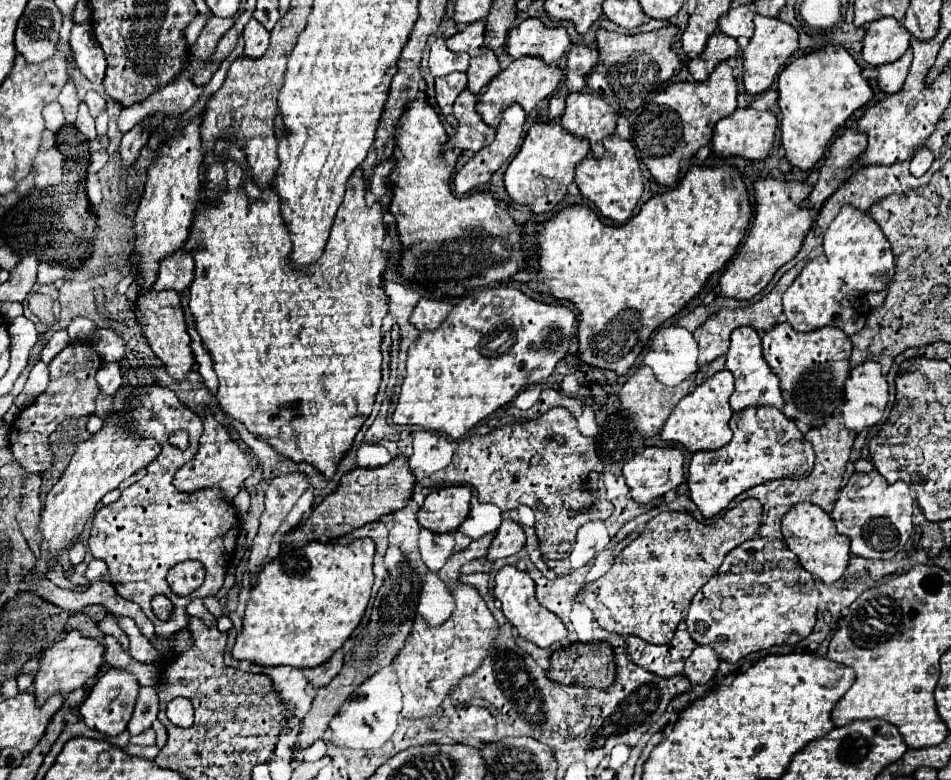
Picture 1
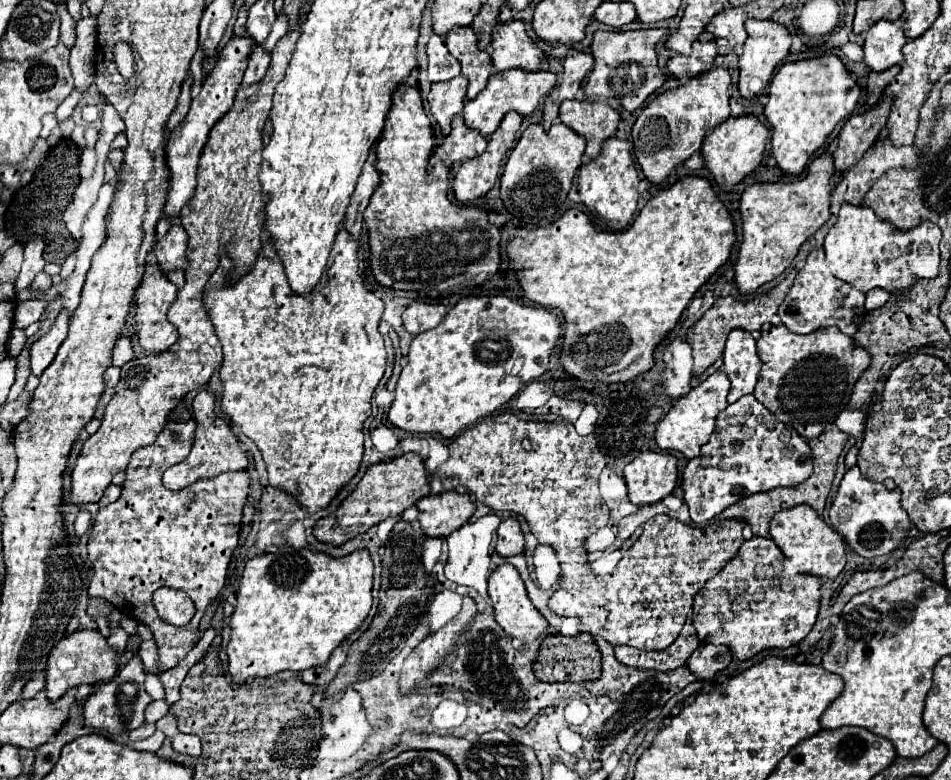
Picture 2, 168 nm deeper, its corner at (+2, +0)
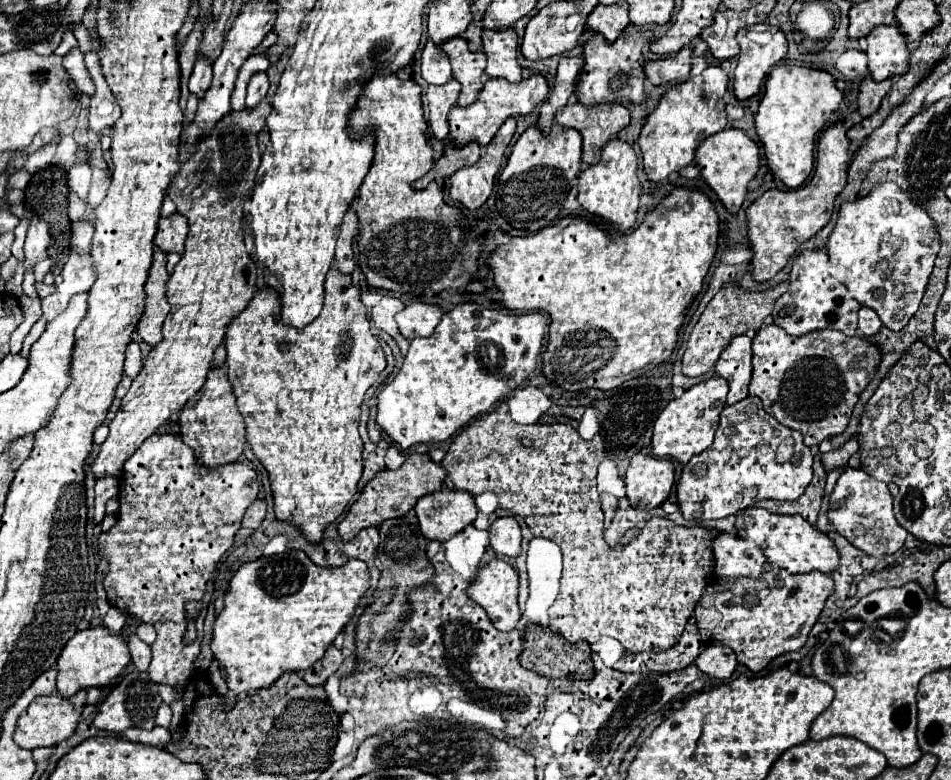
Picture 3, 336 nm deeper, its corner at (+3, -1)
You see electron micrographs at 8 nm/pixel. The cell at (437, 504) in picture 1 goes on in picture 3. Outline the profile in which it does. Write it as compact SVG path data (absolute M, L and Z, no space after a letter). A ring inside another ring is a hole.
M441 488L419 498L415 510L423 536L439 542L449 540L455 532L473 524L477 516L473 496L463 490L449 488Z

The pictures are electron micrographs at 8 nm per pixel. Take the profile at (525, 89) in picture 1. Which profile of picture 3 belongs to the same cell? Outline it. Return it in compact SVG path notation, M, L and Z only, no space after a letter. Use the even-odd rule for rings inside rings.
M531 74L527 80L517 82L517 84L509 84L503 78L489 78L485 82L483 90L479 92L477 100L471 106L465 106L465 108L453 106L451 108L451 114L447 116L447 120L449 120L447 142L453 146L465 146L469 142L477 142L479 146L487 146L507 118L531 114L531 110L535 106L539 106L547 98L547 94L549 94L549 86L541 74Z

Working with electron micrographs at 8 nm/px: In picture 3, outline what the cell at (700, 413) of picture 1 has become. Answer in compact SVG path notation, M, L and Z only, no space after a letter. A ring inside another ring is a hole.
M713 376L705 382L699 382L683 392L683 396L671 400L667 408L659 414L653 426L653 438L651 448L655 456L669 456L679 460L681 464L687 464L691 456L701 454L713 444L715 430L719 426L719 414L727 406L727 380L721 376Z

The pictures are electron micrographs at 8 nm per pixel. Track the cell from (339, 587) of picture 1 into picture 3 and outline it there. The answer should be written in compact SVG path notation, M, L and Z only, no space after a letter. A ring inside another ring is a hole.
M287 550L285 554L271 558L263 556L243 564L229 580L223 612L213 624L211 650L227 688L235 696L255 692L259 688L269 688L285 672L299 672L313 666L331 646L335 636L347 626L367 588L367 564L355 558L341 568L319 568L303 552Z

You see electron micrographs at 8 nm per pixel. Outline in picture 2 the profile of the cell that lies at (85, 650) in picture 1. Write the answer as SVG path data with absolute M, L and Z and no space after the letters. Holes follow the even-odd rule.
M74 631L72 635L64 637L50 653L48 663L46 663L46 695L48 701L56 701L60 699L68 689L78 687L82 683L88 685L96 685L102 681L108 681L114 677L118 669L118 661L112 653L112 649L108 647L106 639L98 633L98 631Z

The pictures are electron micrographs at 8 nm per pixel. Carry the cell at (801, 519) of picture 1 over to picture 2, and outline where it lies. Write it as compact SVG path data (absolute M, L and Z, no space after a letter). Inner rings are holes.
M796 505L792 509L778 511L770 523L770 537L780 547L780 551L804 573L816 575L820 579L836 579L846 565L844 539L834 531L818 513L808 505Z

